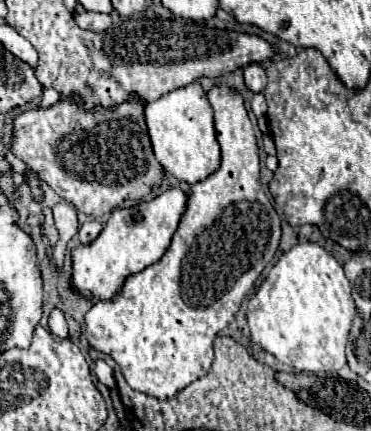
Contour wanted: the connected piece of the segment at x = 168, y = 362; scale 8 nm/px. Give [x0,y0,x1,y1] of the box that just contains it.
[85,87,281,399]

